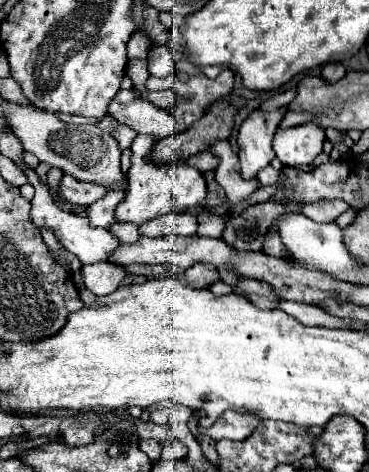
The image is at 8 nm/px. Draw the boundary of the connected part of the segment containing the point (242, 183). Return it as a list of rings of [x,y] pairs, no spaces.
[[[217,141],[209,149],[215,151],[219,155],[219,159],[221,159],[219,167],[215,169],[215,181],[225,189],[225,203],[217,205],[217,207],[211,207],[209,211],[217,213],[217,215],[227,215],[227,213],[231,213],[231,209],[237,203],[249,199],[251,193],[261,187],[261,183],[259,183],[257,177],[253,177],[253,179],[243,179],[241,177],[239,159],[231,151],[227,141]]]

